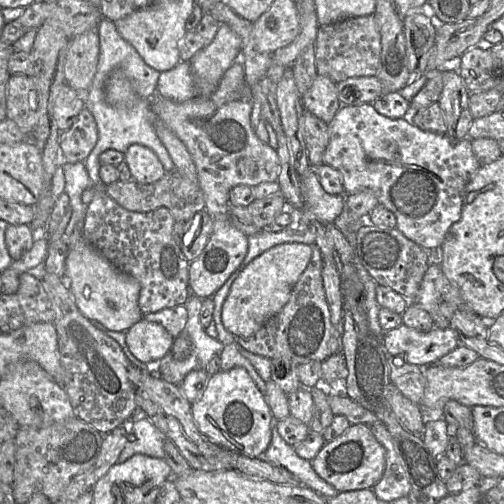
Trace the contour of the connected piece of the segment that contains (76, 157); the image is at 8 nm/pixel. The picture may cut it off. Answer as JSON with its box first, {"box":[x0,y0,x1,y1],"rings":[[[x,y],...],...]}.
{"box":[60,107,97,163],"rings":[[[84,107],[72,126],[60,134],[61,159],[67,163],[83,162],[97,141],[97,123],[90,110]]]}

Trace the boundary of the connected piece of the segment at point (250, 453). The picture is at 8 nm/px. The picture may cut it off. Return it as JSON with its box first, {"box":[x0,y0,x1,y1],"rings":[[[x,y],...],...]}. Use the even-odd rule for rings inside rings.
{"box":[192,367,272,458],"rings":[[[243,367],[211,375],[203,394],[192,403],[193,418],[213,443],[250,458],[262,458],[272,438],[272,413],[264,395]]]}

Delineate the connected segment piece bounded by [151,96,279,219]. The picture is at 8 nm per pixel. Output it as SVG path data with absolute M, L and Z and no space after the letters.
M155 96L151 108L187 147L204 193L205 209L212 219L229 219L229 192L233 187L253 187L277 180L277 150L264 144L251 127L251 100L239 99L217 106L209 96L195 96L183 102Z

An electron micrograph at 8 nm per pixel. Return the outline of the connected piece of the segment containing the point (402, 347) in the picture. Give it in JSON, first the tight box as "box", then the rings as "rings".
{"box":[384,323,460,366],"rings":[[[403,323],[384,332],[384,343],[392,356],[403,356],[408,363],[419,366],[435,363],[460,345],[458,333],[451,327],[418,331]]]}

